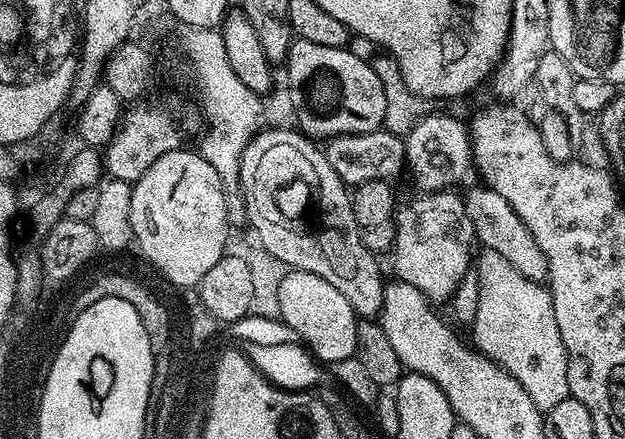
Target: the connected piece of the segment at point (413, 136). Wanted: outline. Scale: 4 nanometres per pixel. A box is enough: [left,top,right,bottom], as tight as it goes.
[405,112,473,192]

